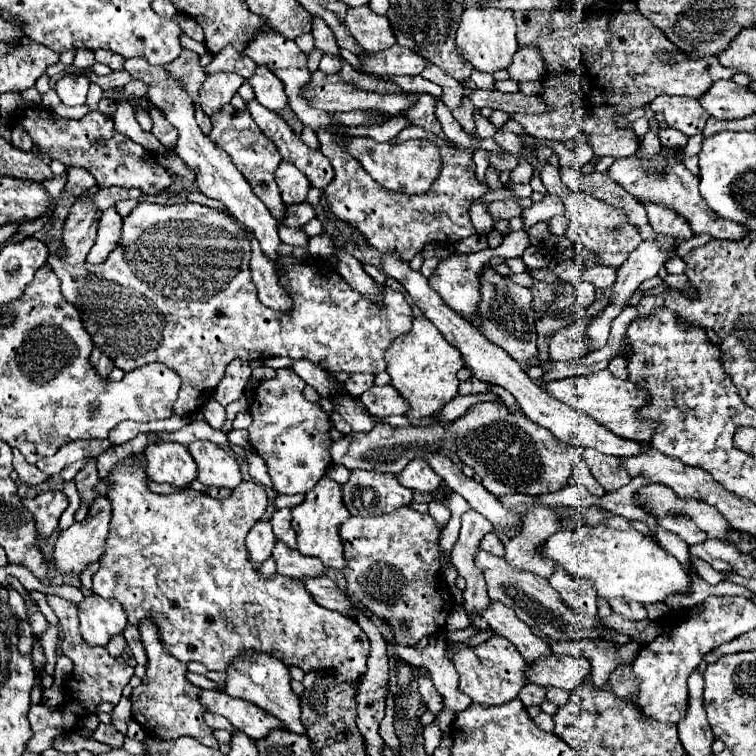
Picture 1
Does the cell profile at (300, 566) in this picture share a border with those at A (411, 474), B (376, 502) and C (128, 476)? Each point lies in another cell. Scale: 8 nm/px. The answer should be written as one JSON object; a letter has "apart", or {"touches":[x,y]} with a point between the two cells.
{"A":"apart","B":"apart","C":{"touches":[287,576]}}

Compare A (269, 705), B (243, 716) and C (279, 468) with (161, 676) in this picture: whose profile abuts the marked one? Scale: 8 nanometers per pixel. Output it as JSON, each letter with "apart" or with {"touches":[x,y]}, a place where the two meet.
{"A":"apart","B":{"touches":[200,702]},"C":"apart"}

